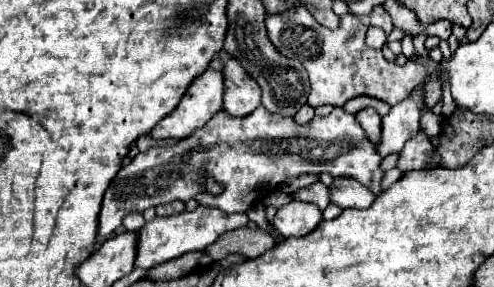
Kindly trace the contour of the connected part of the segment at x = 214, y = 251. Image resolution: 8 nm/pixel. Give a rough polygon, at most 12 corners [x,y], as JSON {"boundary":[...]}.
{"boundary":[[250,227],[224,233],[202,253],[220,261],[230,253],[252,259],[272,247],[270,233]]}

